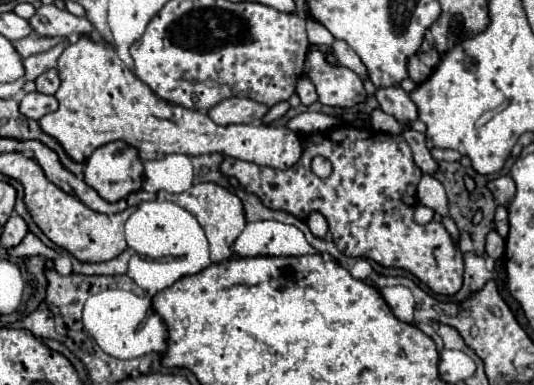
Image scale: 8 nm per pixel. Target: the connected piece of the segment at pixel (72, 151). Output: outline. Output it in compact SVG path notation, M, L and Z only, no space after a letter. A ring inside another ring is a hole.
M79 37L79 41L71 43L59 57L57 71L61 79L61 87L55 93L59 107L55 113L43 115L39 127L57 139L75 163L85 163L97 147L111 141L133 145L139 151L141 161L159 159L169 153L221 153L273 169L289 169L303 153L299 135L287 127L217 125L205 111L163 101L123 65L115 49L105 41Z

